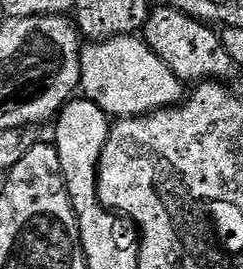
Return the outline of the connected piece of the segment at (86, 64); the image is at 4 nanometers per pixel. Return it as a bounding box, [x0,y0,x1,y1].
[78,34,184,120]

